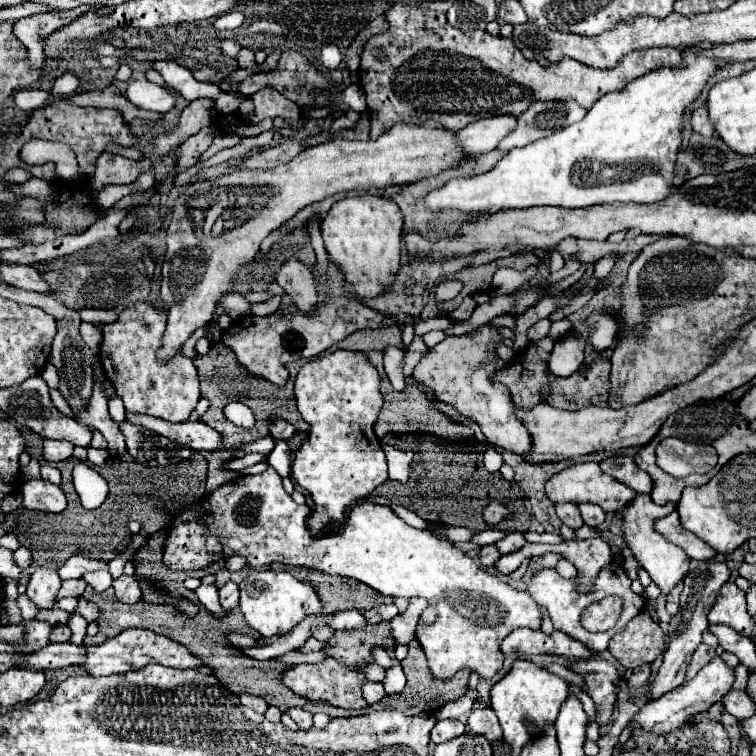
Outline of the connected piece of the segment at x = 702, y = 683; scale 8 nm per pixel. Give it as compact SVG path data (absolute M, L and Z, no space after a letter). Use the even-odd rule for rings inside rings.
M715 656L707 666L703 666L703 670L691 682L687 682L685 686L679 686L677 690L671 690L669 694L663 694L661 698L657 698L653 702L649 700L639 710L639 714L633 716L631 724L633 726L639 726L639 728L647 728L647 730L651 730L655 734L665 734L665 732L681 726L683 722L687 722L689 716L699 714L699 712L707 710L709 706L713 706L715 702L719 702L721 696L731 690L733 680L735 680L735 668L727 666L721 660L721 656Z

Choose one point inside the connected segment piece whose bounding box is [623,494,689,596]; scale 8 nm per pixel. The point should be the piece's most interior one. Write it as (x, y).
(667, 565)

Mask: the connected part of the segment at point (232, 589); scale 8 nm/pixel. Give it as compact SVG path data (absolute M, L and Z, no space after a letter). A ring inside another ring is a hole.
M227 582L219 588L219 600L225 610L233 610L239 606L239 586L235 582Z

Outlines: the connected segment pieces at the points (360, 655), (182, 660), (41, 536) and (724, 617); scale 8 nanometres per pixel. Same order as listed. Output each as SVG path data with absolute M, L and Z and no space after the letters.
M387 622L383 624L367 624L363 630L349 630L349 632L337 632L333 640L327 642L327 654L331 654L331 660L325 660L321 664L297 664L289 672L283 674L283 684L291 688L293 692L309 698L309 700L323 700L333 706L341 708L365 708L367 702L361 694L361 684L365 682L365 676L355 668L361 662L373 662L371 648L373 646L385 646L385 640L393 636L391 626Z
M125 630L119 636L107 640L105 644L99 646L89 646L87 654L85 654L85 662L79 664L87 674L91 676L105 676L105 674L119 674L119 672L129 672L129 670L137 670L141 666L145 666L145 662L149 662L151 658L155 658L157 662L163 662L163 666L173 666L173 668L197 668L203 666L185 646L181 646L179 642L173 642L165 636L157 636L149 630Z
M197 452L185 462L157 466L157 468L143 466L129 456L109 456L103 466L95 468L107 480L109 494L97 510L85 510L79 502L79 496L75 496L75 488L73 488L71 472L73 472L75 462L79 460L69 458L65 462L53 464L55 468L61 470L61 476L63 476L61 490L67 496L67 508L59 514L25 510L13 530L19 536L21 546L29 548L32 554L32 563L23 570L20 584L27 586L31 574L37 567L53 566L57 570L67 558L75 554L101 560L101 562L109 562L113 556L113 550L119 546L121 536L125 534L125 524L129 520L139 518L147 534L167 528L169 522L173 522L177 510L193 506L201 500L203 490L205 490L205 480L207 480L207 460Z
M725 582L719 590L717 602L709 612L709 624L725 624L745 638L753 638L755 618L747 612L745 592L735 582Z

